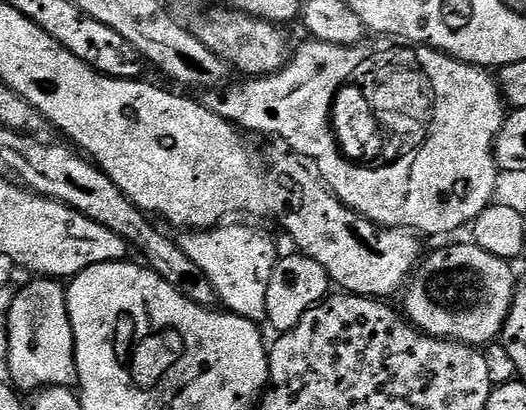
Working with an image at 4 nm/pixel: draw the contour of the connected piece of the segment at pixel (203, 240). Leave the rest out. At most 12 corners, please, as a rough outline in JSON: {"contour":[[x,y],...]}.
{"contour":[[246,224],[190,230],[184,254],[221,307],[266,320],[280,251]]}

